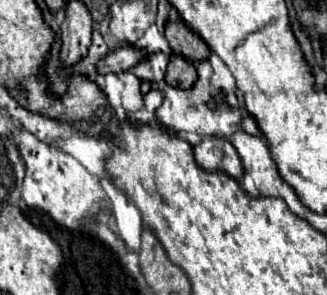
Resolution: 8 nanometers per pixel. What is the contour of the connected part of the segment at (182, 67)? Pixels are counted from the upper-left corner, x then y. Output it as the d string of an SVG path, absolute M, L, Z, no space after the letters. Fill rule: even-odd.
M173 54L171 56L171 62L167 66L167 76L165 76L165 82L173 88L181 88L181 90L189 90L193 88L193 84L197 82L197 70L195 66L185 60L183 56L177 56Z

